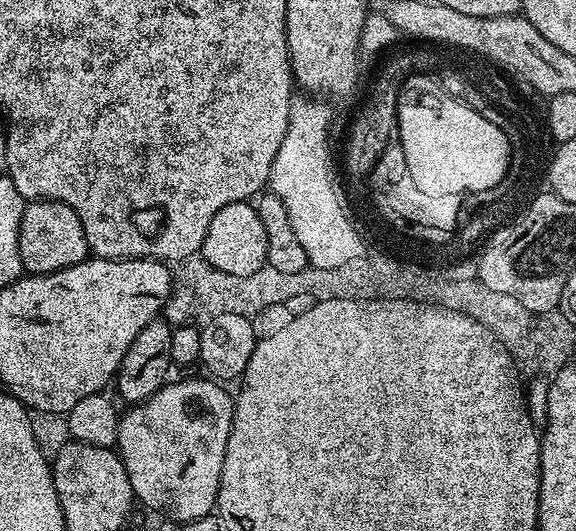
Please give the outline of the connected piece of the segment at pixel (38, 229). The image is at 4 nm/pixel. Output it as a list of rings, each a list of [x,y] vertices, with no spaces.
[[[33,200],[22,209],[19,224],[19,256],[25,274],[50,274],[90,257],[87,236],[79,216],[67,204]]]

